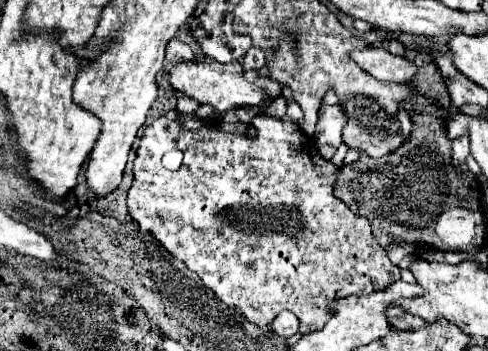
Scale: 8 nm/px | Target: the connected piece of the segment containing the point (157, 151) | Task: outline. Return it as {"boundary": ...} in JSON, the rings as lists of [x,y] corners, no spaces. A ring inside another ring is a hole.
{"boundary":[[[260,113],[252,118],[252,128],[256,130],[254,138],[248,136],[248,126],[246,124],[212,122],[204,128],[200,128],[200,130],[182,132],[180,124],[170,122],[166,116],[154,120],[150,126],[146,126],[144,136],[140,140],[140,146],[136,150],[138,156],[134,160],[134,184],[128,192],[128,214],[138,224],[138,228],[142,232],[152,234],[166,252],[170,252],[176,260],[184,262],[188,270],[196,272],[200,276],[200,280],[204,282],[204,286],[210,288],[216,298],[220,298],[230,308],[240,308],[240,316],[246,318],[248,322],[264,328],[282,310],[290,310],[300,320],[298,332],[300,334],[310,334],[310,332],[320,330],[330,320],[330,308],[328,308],[330,302],[340,300],[340,298],[348,298],[348,296],[362,296],[362,294],[372,294],[376,290],[382,290],[388,284],[400,280],[400,270],[388,260],[384,248],[372,236],[370,222],[366,222],[366,218],[362,218],[362,216],[356,216],[354,212],[350,212],[350,208],[346,208],[342,204],[342,200],[334,198],[334,182],[338,178],[338,168],[330,160],[324,160],[318,154],[316,144],[310,136],[306,136],[287,115],[283,118],[277,118]],[[172,148],[178,148],[184,154],[184,160],[182,160],[182,166],[180,166],[178,172],[168,172],[160,162],[160,158]]]}

